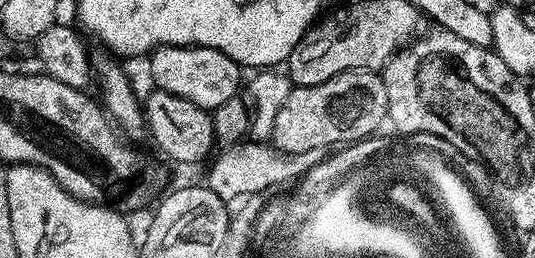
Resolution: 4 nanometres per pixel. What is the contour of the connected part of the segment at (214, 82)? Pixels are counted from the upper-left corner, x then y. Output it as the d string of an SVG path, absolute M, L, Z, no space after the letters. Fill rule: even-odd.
M160 45L150 54L151 60L151 85L161 91L169 91L169 95L177 95L177 99L189 99L197 107L212 111L237 96L241 89L239 73L241 67L229 55L217 51L208 45Z

